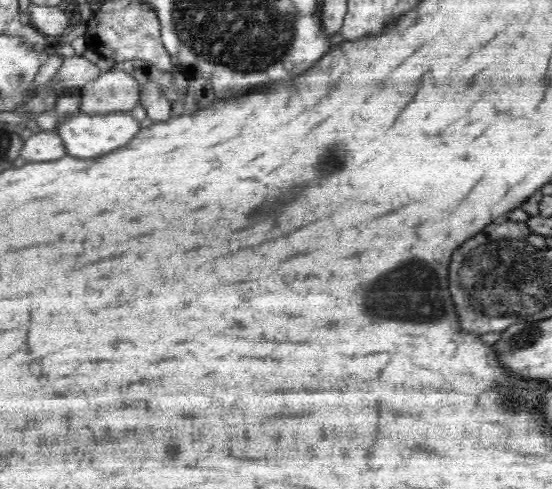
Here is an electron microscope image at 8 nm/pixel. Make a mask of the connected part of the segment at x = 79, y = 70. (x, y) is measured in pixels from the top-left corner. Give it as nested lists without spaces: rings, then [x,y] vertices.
[[[82,55],[66,57],[51,81],[56,81],[57,94],[63,96],[66,88],[82,88],[86,83],[100,76],[100,68]]]

